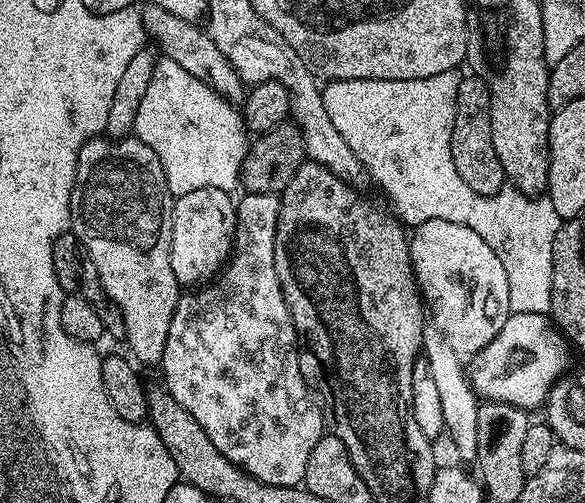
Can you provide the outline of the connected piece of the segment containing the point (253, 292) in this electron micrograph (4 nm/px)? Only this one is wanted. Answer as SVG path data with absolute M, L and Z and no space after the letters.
M245 193L242 198L242 201L238 200L235 205L237 232L233 252L224 266L223 272L216 280L196 291L182 292L178 297L175 315L171 319L171 331L167 335L167 347L163 347L163 359L159 362L159 369L165 372L164 388L168 389L179 403L183 403L183 407L187 407L187 411L191 411L191 415L195 415L195 419L199 419L199 427L203 427L203 431L207 431L211 443L215 443L215 447L219 447L221 454L231 463L235 463L244 473L250 473L256 481L279 487L288 485L297 487L305 480L307 459L311 459L311 451L315 451L315 443L319 443L327 426L320 404L315 400L314 394L306 385L303 375L299 371L299 359L297 358L299 342L295 323L291 319L291 311L287 311L287 303L283 299L283 291L279 287L279 275L275 275L275 239L277 238L277 220L281 202L272 193Z

